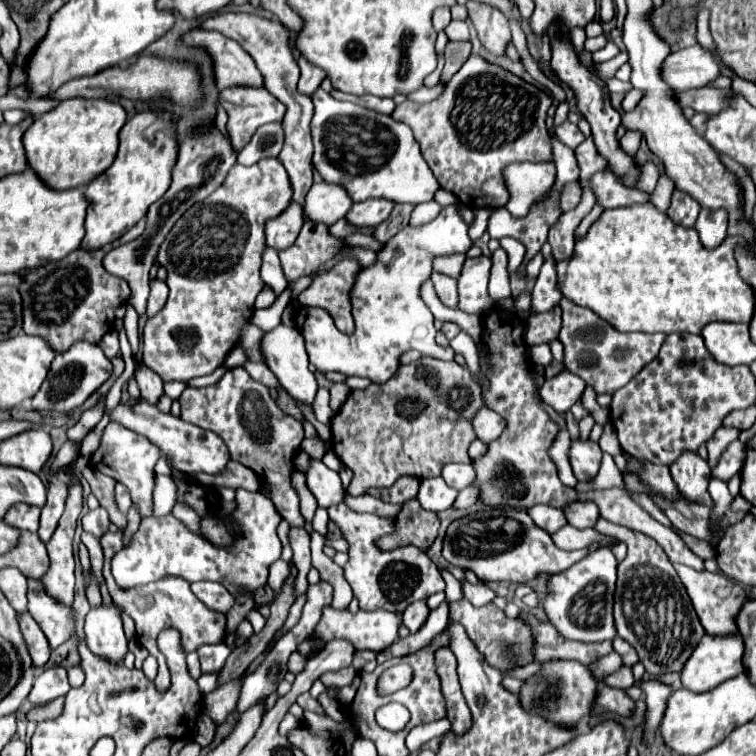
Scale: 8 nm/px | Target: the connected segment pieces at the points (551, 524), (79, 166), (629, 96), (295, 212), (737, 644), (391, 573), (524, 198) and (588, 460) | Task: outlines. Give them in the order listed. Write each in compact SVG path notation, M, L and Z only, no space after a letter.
M539 504L539 506L529 508L527 512L531 514L533 522L535 522L539 528L547 530L549 534L553 534L555 530L559 530L561 526L567 524L567 518L565 518L563 510L561 510L561 508L555 508L555 506L543 506L543 504Z
M107 98L65 100L55 110L39 116L25 132L23 144L29 166L55 190L81 188L113 164L119 148L119 130L125 120L127 112L119 102Z
M629 90L627 94L625 94L625 98L623 98L623 102L621 102L621 106L623 106L623 110L633 110L635 106L637 106L637 102L639 102L639 98L643 96L643 92L641 90Z
M295 202L277 218L269 220L265 226L267 234L267 246L281 252L295 244L295 238L299 236L299 230L303 226L303 208Z
M705 634L681 670L683 686L693 692L709 692L715 686L719 686L721 682L737 676L739 672L745 670L743 668L743 650L745 650L745 646L743 646L743 638L739 634L725 634L723 638L711 638L711 634Z
M343 502L327 508L327 512L329 512L329 520L339 526L343 538L349 544L349 562L343 568L343 576L353 588L353 596L359 600L359 606L363 610L374 611L380 608L401 612L411 602L445 590L445 582L439 574L439 568L417 546L379 550L377 540L395 532L393 518L377 516L377 514L359 514L353 512Z
M521 162L505 168L505 180L511 190L511 200L505 206L515 218L525 218L531 204L545 194L555 182L555 164Z
M571 440L569 448L569 464L579 482L587 482L595 478L601 464L601 448L591 440Z

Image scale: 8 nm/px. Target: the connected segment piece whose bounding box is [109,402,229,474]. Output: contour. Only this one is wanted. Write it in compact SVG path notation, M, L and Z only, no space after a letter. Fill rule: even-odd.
M137 402L133 406L117 404L109 412L109 418L111 418L111 422L119 422L121 426L145 436L151 444L155 444L161 450L161 456L169 458L171 466L183 474L195 474L195 472L219 474L225 470L225 464L229 462L227 446L215 432L201 430L199 426L187 424L181 418L163 414L163 412L159 412L157 406L151 406L147 402Z

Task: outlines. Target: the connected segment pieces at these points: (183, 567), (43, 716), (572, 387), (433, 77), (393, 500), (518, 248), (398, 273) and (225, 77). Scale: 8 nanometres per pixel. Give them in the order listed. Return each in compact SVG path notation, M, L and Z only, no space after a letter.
M237 490L235 502L237 508L233 512L233 520L239 526L239 534L233 536L231 546L213 546L207 538L191 532L173 514L161 518L145 518L139 530L135 532L131 546L119 550L113 556L111 572L115 582L121 588L135 588L149 582L157 582L165 576L179 576L187 582L211 580L221 582L235 598L239 594L239 588L255 592L259 584L265 586L269 564L281 558L281 542L277 538L281 514L269 498L257 492Z
M63 698L51 700L47 706L35 706L35 708L31 708L27 712L27 720L33 720L33 722L51 720L51 718L55 718L55 714L59 714L61 708L63 708Z
M563 370L555 378L545 380L539 394L541 394L541 400L549 404L555 412L565 414L581 398L583 390L585 390L585 382L579 376L571 374L569 370Z
M444 54L438 55L438 62L439 63L437 68L431 74L429 74L424 80L424 85L427 87L433 87L440 81L441 72L443 70L445 62Z
M403 476L399 478L391 488L379 488L379 490L369 490L369 494L377 494L379 498L389 502L389 504L403 504L405 500L415 498L419 490L419 480L413 476Z
M503 238L499 242L505 248L505 252L509 254L509 272L513 272L515 268L519 268L519 264L525 258L525 246L519 240L513 240L513 238Z
M445 206L441 214L431 220L429 224L415 226L413 234L395 234L391 238L395 244L395 252L391 262L387 264L373 264L369 268L363 268L359 272L359 278L355 278L355 286L351 290L351 308L353 308L353 320L355 320L355 332L351 336L341 334L331 316L326 310L315 307L301 307L299 312L295 310L295 326L301 330L309 354L309 362L319 372L341 372L345 376L367 376L371 382L383 384L387 382L399 368L399 358L407 350L419 350L425 356L441 358L441 360L453 360L455 352L451 348L441 348L435 342L435 326L433 326L433 314L421 300L421 286L427 278L431 278L433 272L433 258L437 256L449 256L449 254L465 254L471 248L471 238L467 234L467 224L461 220L457 206Z
M189 30L179 40L185 46L207 50L213 60L215 84L219 90L231 86L263 86L263 76L253 58L237 42L221 36L219 32Z

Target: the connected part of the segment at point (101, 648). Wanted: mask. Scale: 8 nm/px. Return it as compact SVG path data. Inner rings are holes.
M113 604L111 608L93 608L85 618L85 640L91 652L105 662L121 664L127 650L127 638L123 634L121 612Z

